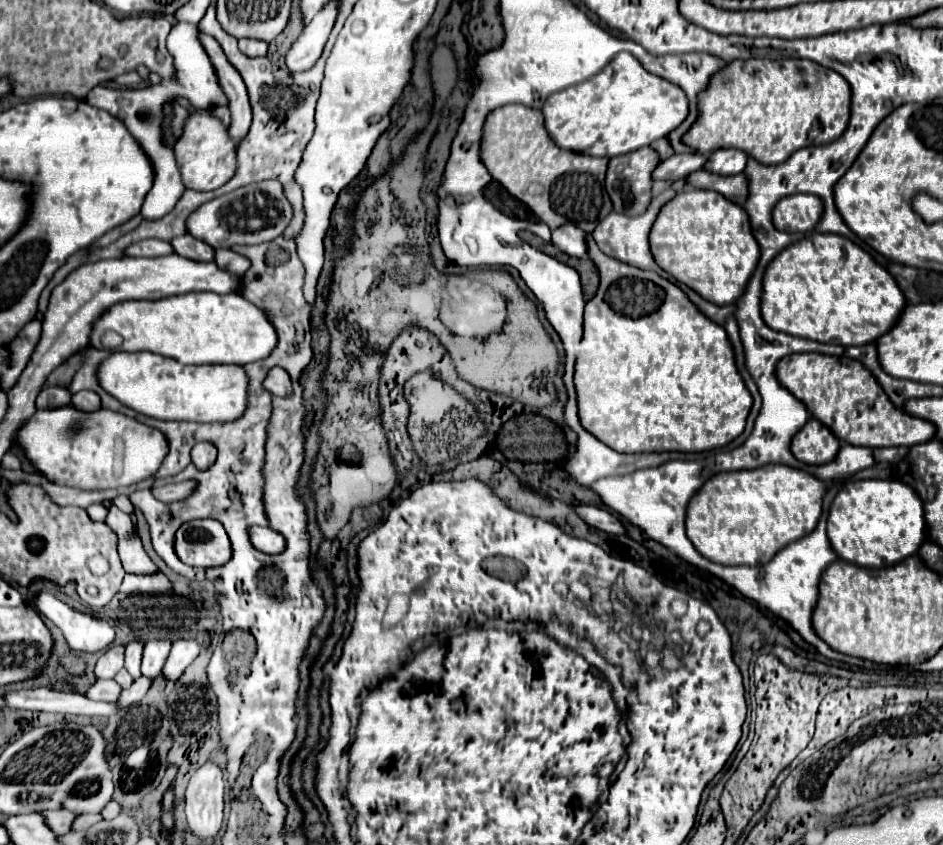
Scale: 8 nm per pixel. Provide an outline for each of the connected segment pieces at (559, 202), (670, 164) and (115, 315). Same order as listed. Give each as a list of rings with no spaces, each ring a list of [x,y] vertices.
[[[505,104],[489,112],[481,136],[481,162],[511,196],[529,206],[551,230],[575,222],[579,226],[585,224],[583,228],[591,234],[613,210],[611,200],[603,190],[609,160],[555,146],[543,126],[541,110],[523,104]]]
[[[699,152],[693,154],[673,154],[667,160],[661,160],[653,170],[653,180],[677,180],[685,178],[695,170],[701,170],[705,156]]]
[[[189,292],[173,298],[165,298],[161,302],[119,302],[113,304],[107,312],[103,312],[95,322],[89,336],[89,344],[97,350],[103,348],[101,336],[105,330],[115,330],[123,336],[123,344],[117,348],[121,352],[153,352],[165,358],[175,358],[183,364],[249,364],[265,358],[269,350],[277,344],[277,334],[273,324],[265,318],[265,312],[245,302],[239,294],[213,294],[213,292]]]

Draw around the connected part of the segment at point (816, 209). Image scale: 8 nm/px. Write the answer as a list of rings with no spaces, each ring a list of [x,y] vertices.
[[[793,194],[781,198],[771,214],[773,226],[785,232],[811,232],[819,222],[823,204],[811,194]]]

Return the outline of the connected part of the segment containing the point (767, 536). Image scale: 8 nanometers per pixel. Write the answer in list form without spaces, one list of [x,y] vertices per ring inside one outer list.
[[[785,464],[717,472],[705,480],[705,486],[695,492],[687,506],[687,538],[711,562],[763,566],[789,542],[815,530],[823,494],[825,484],[821,480]]]

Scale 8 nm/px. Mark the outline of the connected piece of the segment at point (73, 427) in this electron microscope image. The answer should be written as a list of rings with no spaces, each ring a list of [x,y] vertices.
[[[71,404],[57,410],[37,410],[37,416],[33,416],[33,422],[29,422],[29,426],[25,426],[21,434],[17,434],[17,444],[23,446],[27,458],[45,478],[57,484],[83,488],[83,490],[137,484],[157,472],[157,466],[161,466],[167,450],[163,434],[159,430],[153,430],[151,426],[145,426],[129,416],[123,416],[111,410],[97,410],[91,414],[79,412]]]

